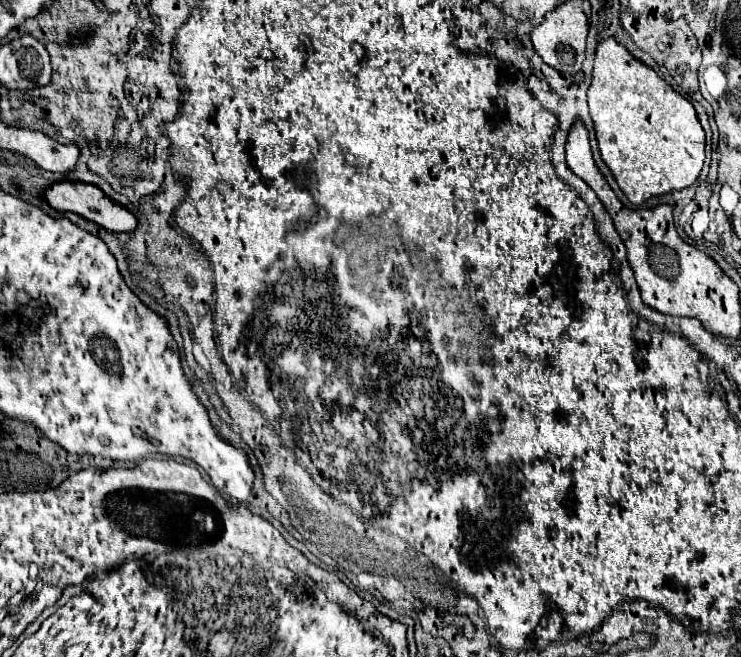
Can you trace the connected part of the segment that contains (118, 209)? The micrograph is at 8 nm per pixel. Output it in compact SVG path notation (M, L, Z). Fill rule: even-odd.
M60 180L46 188L44 200L54 210L74 212L112 232L130 232L136 218L122 206L110 202L102 190L76 180Z

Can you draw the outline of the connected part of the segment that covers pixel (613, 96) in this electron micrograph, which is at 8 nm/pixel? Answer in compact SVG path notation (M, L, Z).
M614 38L602 40L596 48L592 84L588 88L588 106L602 160L610 168L628 202L642 204L652 196L688 188L698 180L704 164L704 130L698 122L694 106L686 98L682 98L670 84L658 78L652 68L636 60Z

